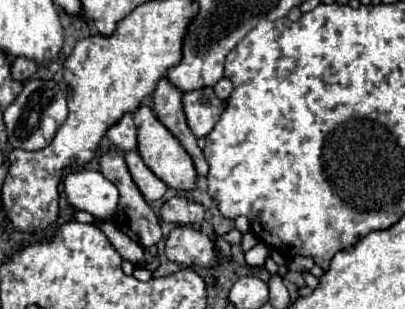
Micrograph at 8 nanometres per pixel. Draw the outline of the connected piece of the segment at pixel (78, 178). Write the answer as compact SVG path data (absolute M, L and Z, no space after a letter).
M80 169L64 177L64 193L72 207L100 219L112 219L118 203L118 189L100 171Z

